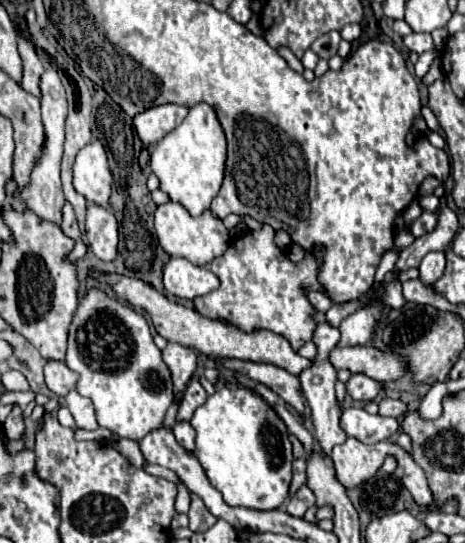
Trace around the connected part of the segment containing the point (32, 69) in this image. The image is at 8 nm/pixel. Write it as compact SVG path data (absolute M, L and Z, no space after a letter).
M19 37L18 51L20 51L20 57L22 57L22 87L28 93L40 97L38 79L44 73L44 67L42 67L42 61L38 59L38 55L36 55L34 44L26 41L23 37Z

